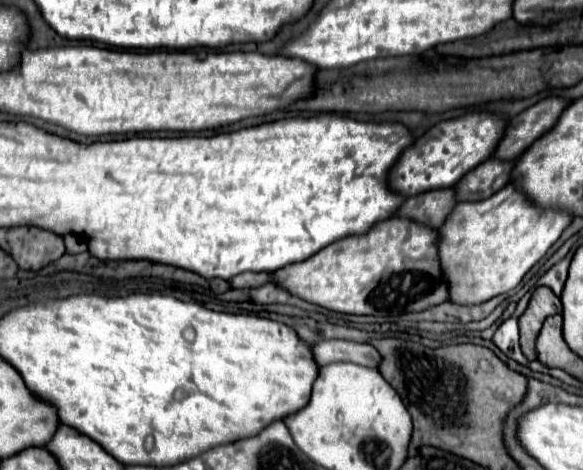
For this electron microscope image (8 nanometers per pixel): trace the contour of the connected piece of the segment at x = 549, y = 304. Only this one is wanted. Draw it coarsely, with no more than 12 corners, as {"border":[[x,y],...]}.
{"border":[[546,286],[534,290],[520,322],[520,346],[536,360],[536,338],[548,316],[562,314]]}

